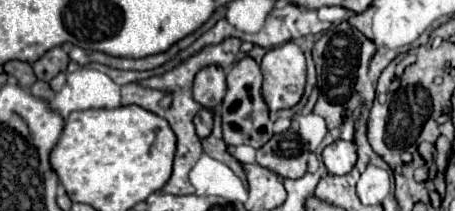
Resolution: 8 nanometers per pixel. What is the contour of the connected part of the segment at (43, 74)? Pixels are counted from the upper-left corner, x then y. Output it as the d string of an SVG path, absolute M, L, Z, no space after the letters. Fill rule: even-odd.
M55 47L55 49L49 49L39 61L33 63L33 71L37 79L51 81L57 73L67 69L67 63L69 63L69 55L61 47Z

